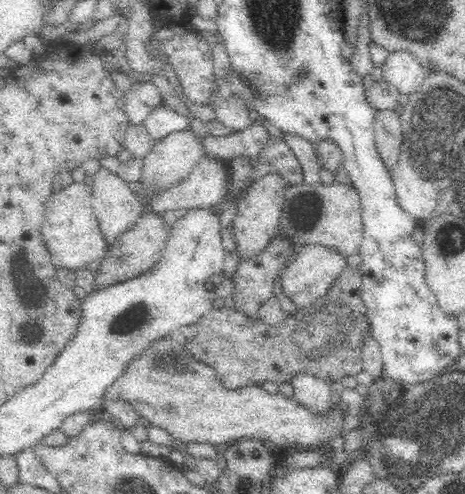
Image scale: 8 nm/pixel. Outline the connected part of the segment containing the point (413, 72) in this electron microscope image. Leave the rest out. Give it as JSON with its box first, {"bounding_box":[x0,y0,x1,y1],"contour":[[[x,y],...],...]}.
{"bounding_box":[381,51,428,95],"contour":[[[407,51],[390,53],[381,68],[383,79],[406,95],[418,90],[422,78],[428,72],[418,59]]]}

